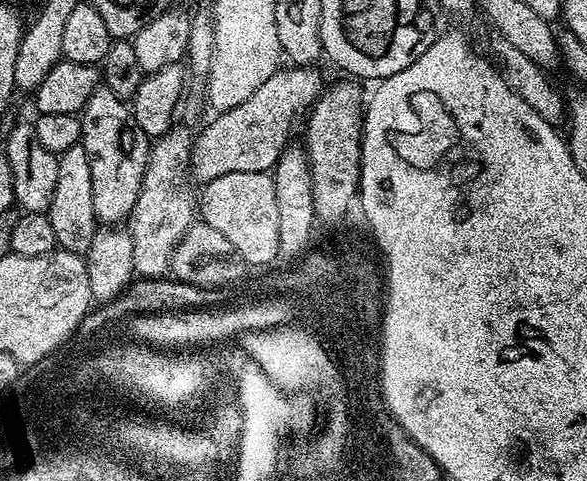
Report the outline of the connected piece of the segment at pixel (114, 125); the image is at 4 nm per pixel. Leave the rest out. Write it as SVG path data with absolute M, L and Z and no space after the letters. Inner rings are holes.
M100 85L80 112L81 147L88 153L92 169L92 209L99 224L122 225L134 214L136 199L143 196L141 183L148 179L151 136L136 125L136 117L127 100L116 97L112 89Z

